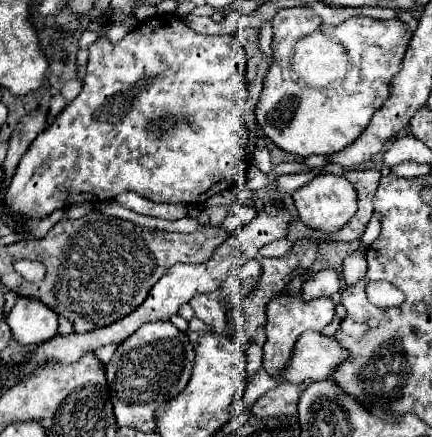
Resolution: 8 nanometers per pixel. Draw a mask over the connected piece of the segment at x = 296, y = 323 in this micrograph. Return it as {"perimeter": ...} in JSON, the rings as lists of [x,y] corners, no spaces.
{"perimeter":[[[299,294],[295,296],[277,296],[267,304],[267,322],[265,322],[265,346],[263,346],[263,368],[269,376],[277,378],[285,366],[291,362],[293,356],[293,346],[297,338],[307,332],[307,330],[317,330],[321,332],[335,316],[335,304],[331,298],[317,298],[311,302],[303,302]]]}

